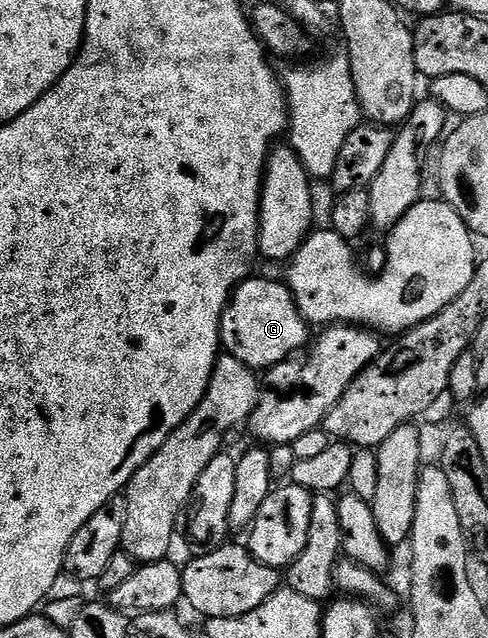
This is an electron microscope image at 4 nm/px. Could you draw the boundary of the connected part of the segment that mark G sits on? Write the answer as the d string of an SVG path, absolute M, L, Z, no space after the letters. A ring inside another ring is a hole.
M249 278L242 281L220 315L220 343L223 351L253 370L273 368L299 353L309 343L308 331L308 321L296 307L296 300L287 283L280 280Z

